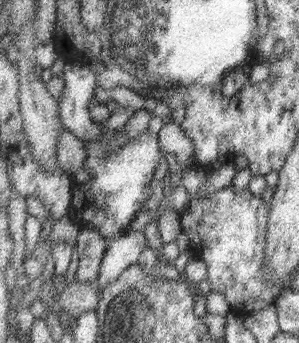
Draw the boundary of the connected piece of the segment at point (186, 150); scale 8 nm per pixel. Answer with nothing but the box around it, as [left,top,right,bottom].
[159,121,196,167]

